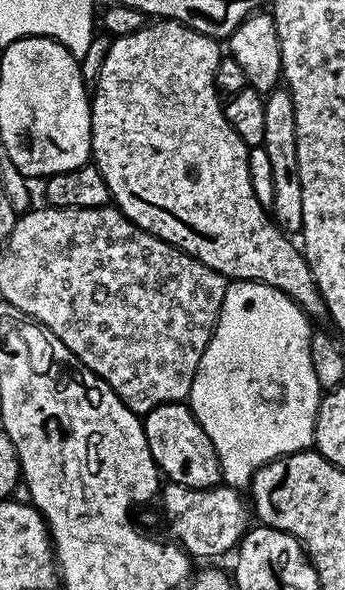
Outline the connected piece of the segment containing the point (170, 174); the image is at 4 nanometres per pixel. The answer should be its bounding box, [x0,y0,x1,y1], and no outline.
[91,19,329,319]

